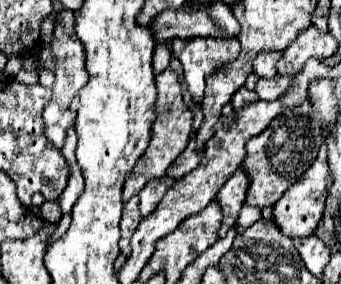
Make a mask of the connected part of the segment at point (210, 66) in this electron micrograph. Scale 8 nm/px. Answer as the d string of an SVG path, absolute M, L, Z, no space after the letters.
M190 37L174 39L170 47L172 55L180 61L184 81L196 105L202 103L206 77L218 67L228 65L238 57L236 37Z

